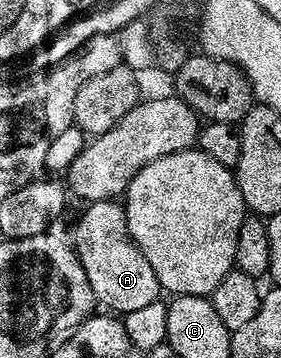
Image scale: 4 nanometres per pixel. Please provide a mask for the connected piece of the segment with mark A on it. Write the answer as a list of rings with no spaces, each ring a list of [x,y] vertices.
[[[112,199],[91,200],[83,208],[86,209],[74,228],[72,247],[80,258],[80,266],[84,266],[84,274],[88,274],[88,286],[92,286],[95,301],[111,313],[125,314],[159,300],[163,289],[128,230],[125,207]]]

